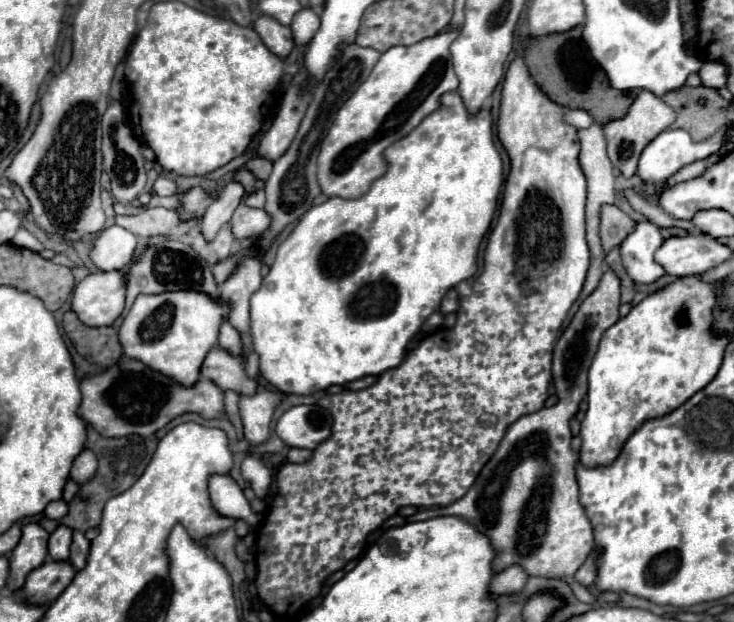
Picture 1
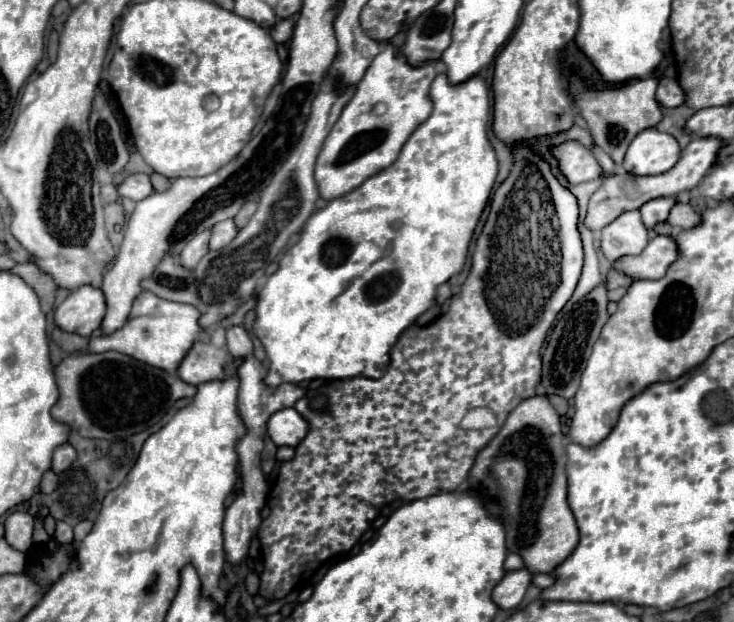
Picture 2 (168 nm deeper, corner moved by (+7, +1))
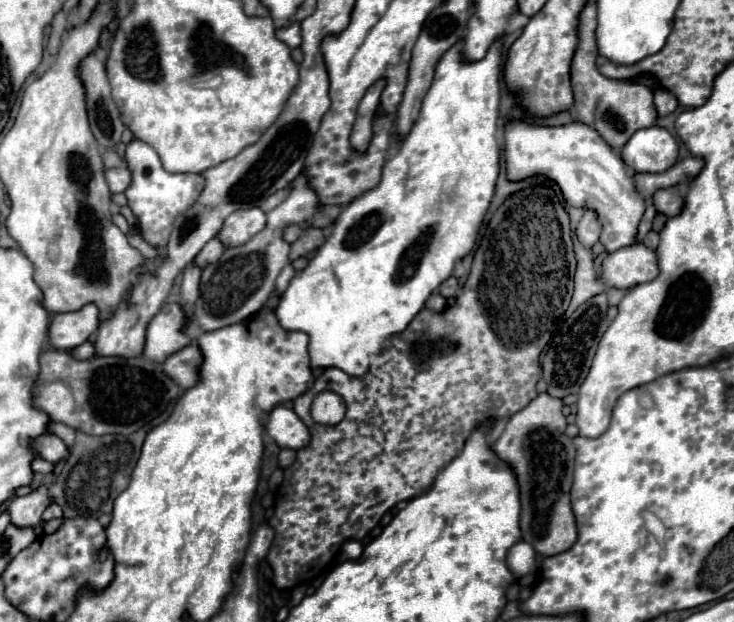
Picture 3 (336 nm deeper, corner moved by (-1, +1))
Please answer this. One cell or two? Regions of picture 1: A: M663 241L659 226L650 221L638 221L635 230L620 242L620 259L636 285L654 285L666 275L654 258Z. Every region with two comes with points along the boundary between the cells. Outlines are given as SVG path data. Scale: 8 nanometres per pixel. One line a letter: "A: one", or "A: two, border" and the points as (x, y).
A: one

